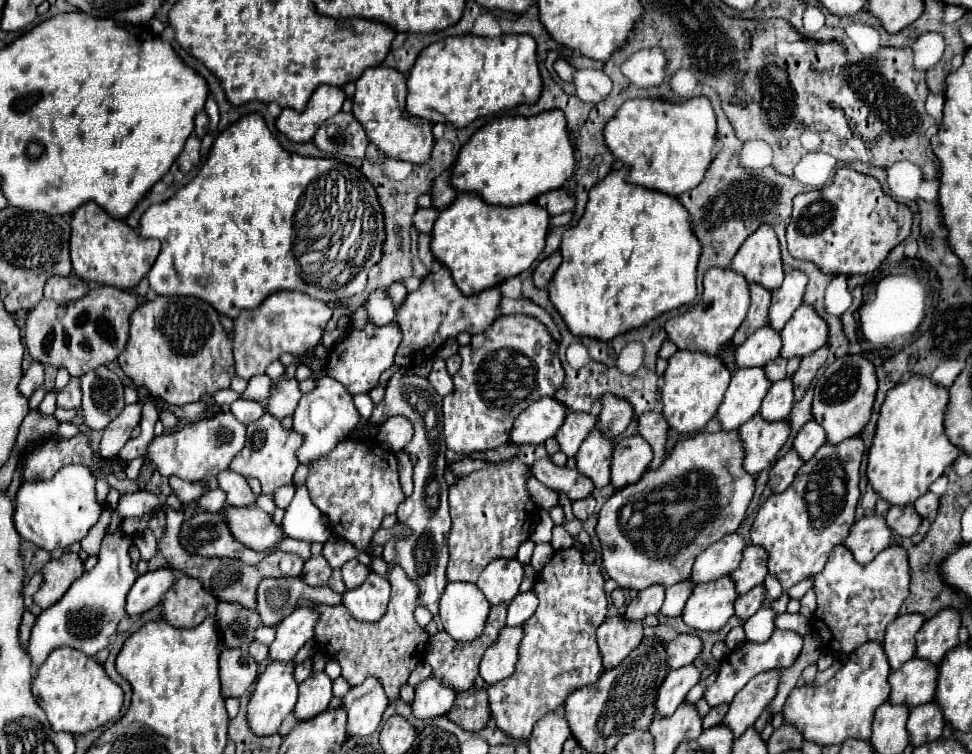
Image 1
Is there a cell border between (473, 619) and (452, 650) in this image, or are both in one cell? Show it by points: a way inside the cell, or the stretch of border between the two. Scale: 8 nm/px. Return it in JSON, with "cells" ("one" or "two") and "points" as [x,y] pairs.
{"cells":"two","points":[[444,631],[446,631],[446,633],[449,633],[456,641],[472,642],[476,639],[479,639],[484,634],[484,629],[490,614],[491,606]]}

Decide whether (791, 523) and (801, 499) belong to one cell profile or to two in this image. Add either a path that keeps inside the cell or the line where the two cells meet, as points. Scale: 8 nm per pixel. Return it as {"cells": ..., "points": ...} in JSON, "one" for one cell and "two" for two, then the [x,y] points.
{"cells":"one","points":[[792,511]]}

